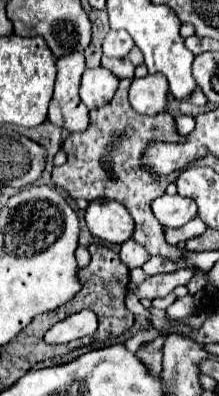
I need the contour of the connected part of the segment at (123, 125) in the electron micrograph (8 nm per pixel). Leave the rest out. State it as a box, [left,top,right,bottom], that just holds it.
[52,79,186,259]

